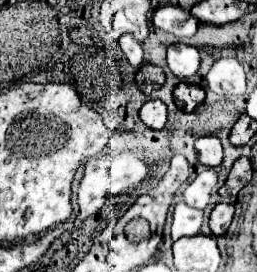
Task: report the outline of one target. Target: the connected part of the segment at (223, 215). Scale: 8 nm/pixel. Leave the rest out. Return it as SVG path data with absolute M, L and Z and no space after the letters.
M217 204L209 218L209 228L213 236L223 236L229 230L229 224L233 220L233 206L231 204Z

